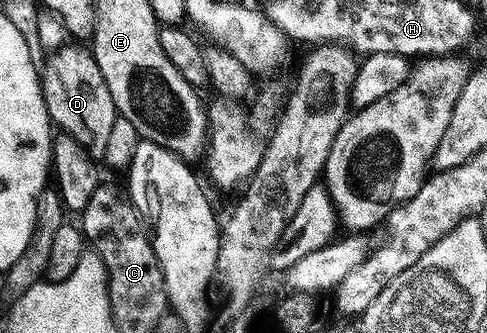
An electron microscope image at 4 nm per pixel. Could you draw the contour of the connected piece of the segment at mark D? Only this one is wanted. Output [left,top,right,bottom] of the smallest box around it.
[39,44,119,160]

